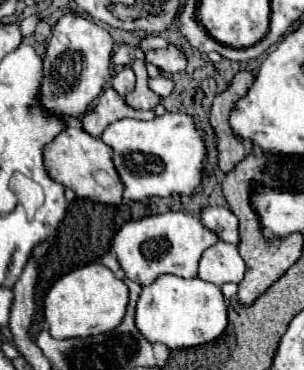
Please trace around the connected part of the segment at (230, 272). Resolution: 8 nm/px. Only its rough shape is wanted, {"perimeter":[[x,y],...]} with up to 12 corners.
{"perimeter":[[222,240],[200,258],[198,276],[216,286],[240,282],[238,248]]}

